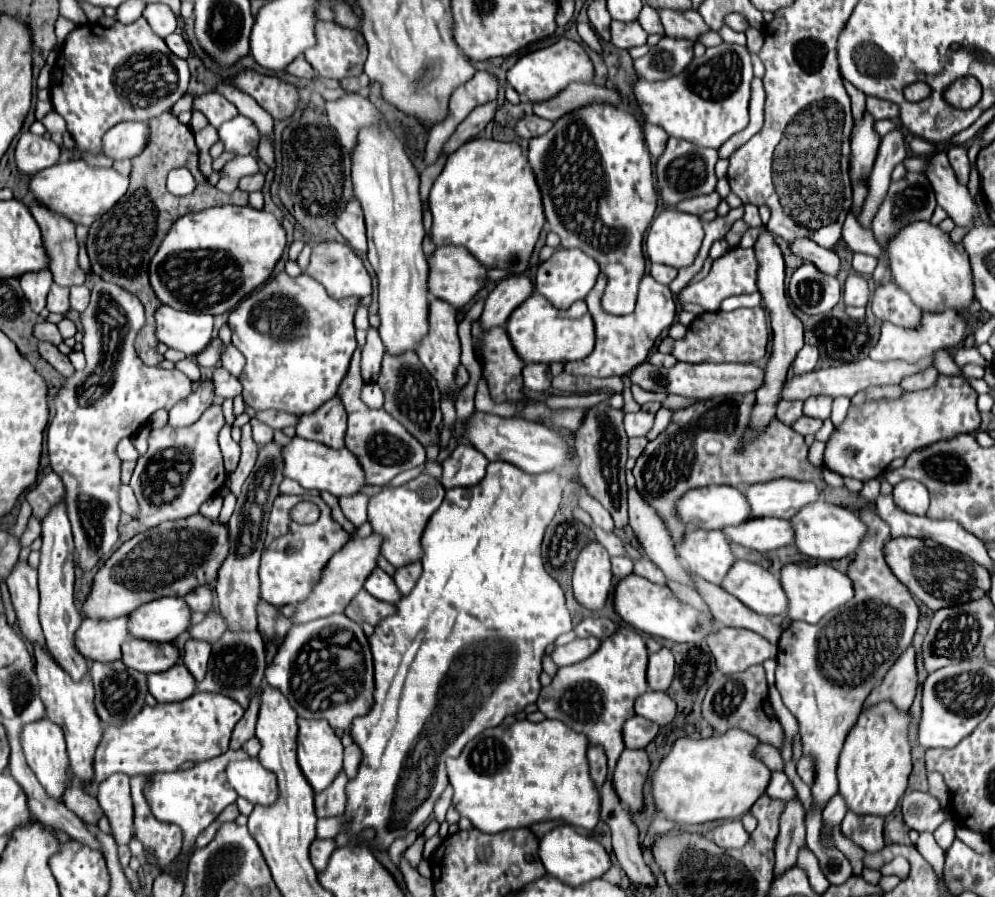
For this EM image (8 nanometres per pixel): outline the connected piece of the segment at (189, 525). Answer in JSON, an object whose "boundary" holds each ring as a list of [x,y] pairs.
{"boundary":[[[201,513],[165,521],[125,541],[97,571],[91,595],[83,603],[85,617],[113,619],[131,615],[137,607],[161,599],[183,597],[199,585],[213,585],[225,555],[229,553],[229,527]]]}

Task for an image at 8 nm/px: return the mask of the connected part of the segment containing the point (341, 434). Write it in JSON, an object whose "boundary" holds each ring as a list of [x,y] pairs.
{"boundary":[[[339,397],[329,399],[313,413],[299,415],[297,421],[299,437],[323,443],[331,449],[345,447],[345,429],[347,429],[347,415]]]}

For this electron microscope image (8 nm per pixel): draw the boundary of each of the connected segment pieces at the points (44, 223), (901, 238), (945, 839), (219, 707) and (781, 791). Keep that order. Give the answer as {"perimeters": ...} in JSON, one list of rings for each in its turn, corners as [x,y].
{"perimeters":[[[[31,201],[29,209],[41,227],[43,243],[47,245],[47,253],[51,255],[49,269],[53,273],[53,281],[63,287],[83,285],[85,273],[77,265],[75,223],[39,201]]],[[[929,221],[907,223],[887,241],[891,277],[905,287],[913,303],[925,311],[945,311],[949,307],[963,311],[973,301],[973,281],[969,257],[961,243],[953,243],[949,233]]],[[[949,819],[949,821],[941,823],[941,827],[937,827],[937,831],[935,831],[935,841],[937,841],[937,845],[939,845],[943,851],[947,851],[947,849],[951,847],[953,839],[955,839],[955,821]]],[[[195,691],[191,697],[177,703],[145,705],[133,719],[111,725],[103,723],[103,737],[93,759],[93,779],[89,785],[99,785],[113,773],[151,775],[155,771],[175,771],[185,761],[213,759],[229,749],[229,739],[235,723],[243,717],[243,707],[219,693]]],[[[773,771],[771,773],[767,795],[773,797],[773,799],[781,799],[781,801],[789,801],[789,799],[797,797],[793,785],[789,783],[789,779],[787,779],[787,775],[783,771]]]]}

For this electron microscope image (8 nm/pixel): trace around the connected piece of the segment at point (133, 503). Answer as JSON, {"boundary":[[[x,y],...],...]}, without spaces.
{"boundary":[[[121,485],[121,489],[119,489],[119,507],[121,507],[121,511],[129,513],[131,517],[137,517],[137,499],[129,485]]]}

